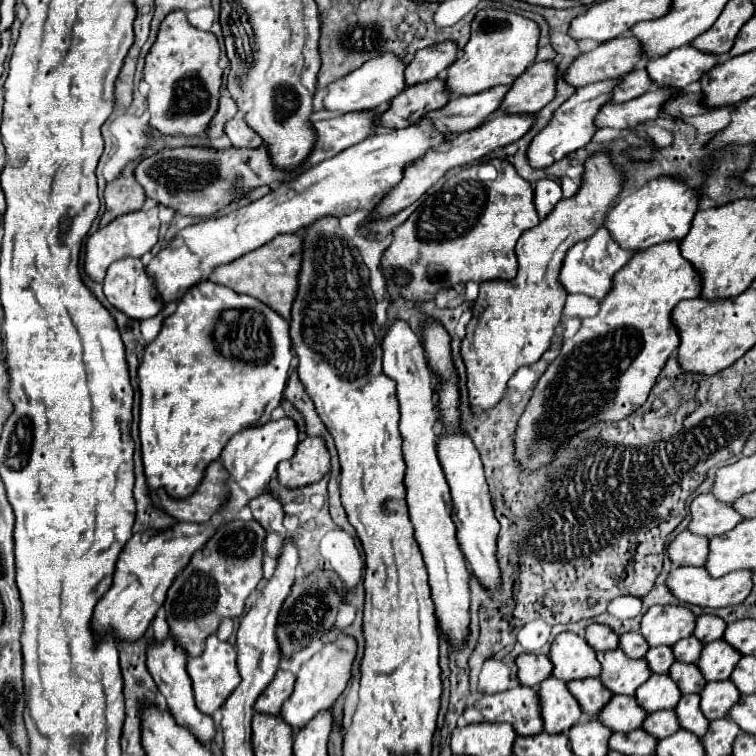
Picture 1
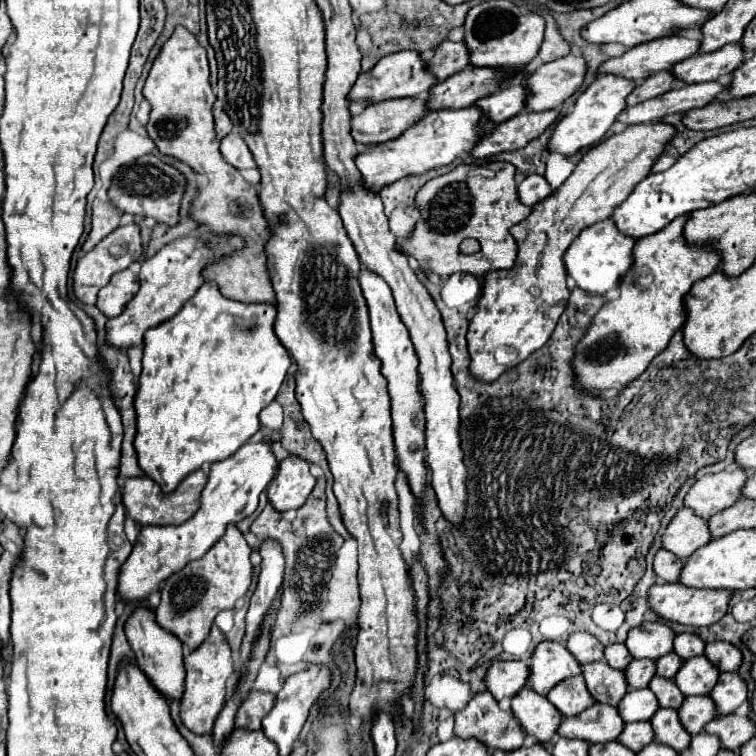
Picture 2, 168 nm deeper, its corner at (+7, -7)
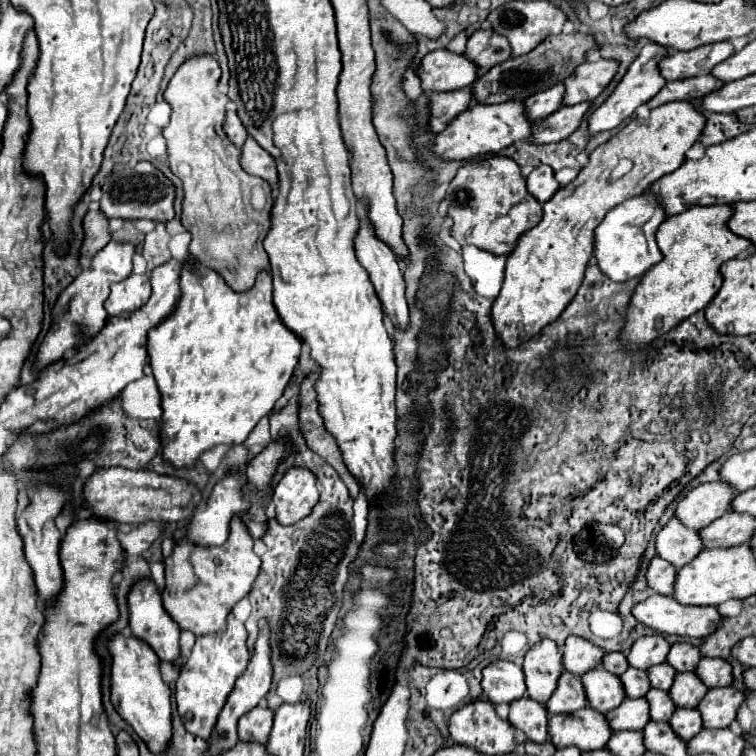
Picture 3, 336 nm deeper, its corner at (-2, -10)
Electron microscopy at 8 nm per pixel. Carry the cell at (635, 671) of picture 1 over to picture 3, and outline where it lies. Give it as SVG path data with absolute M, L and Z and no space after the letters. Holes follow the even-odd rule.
M594 668L582 674L582 686L586 692L586 702L596 712L610 712L624 700L624 688L618 676L604 668Z

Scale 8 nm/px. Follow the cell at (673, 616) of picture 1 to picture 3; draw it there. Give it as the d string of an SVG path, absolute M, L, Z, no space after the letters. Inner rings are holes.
M642 636L636 640L630 648L630 654L626 656L628 664L638 670L648 670L654 664L662 664L666 660L666 654L670 650L670 644L660 636Z

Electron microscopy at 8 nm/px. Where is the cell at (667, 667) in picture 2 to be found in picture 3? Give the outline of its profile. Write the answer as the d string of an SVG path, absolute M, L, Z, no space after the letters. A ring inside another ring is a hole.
M668 662L656 664L652 668L648 668L648 676L650 676L650 686L652 688L660 688L660 690L670 690L672 682L674 682L674 668L670 668Z

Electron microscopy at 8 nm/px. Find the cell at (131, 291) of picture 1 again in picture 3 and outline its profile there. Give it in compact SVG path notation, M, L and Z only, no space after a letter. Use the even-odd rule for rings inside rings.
M130 274L126 280L112 286L104 308L110 316L118 316L122 312L134 312L146 304L150 298L150 278L146 274Z

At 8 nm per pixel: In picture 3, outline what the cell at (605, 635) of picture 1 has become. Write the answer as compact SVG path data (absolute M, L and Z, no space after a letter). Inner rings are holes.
M568 636L564 642L562 666L566 672L574 676L582 676L592 668L598 668L602 664L602 658L604 658L604 650L580 636Z

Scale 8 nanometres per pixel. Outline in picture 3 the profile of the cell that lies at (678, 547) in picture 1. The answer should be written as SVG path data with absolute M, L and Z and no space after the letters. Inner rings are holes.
M654 556L648 564L646 572L646 584L658 594L670 596L674 590L674 578L676 578L676 568L670 566L666 560Z

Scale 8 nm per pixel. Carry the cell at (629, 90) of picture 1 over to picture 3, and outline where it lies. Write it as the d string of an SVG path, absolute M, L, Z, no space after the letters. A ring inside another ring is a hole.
M702 74L702 76L694 76L694 78L684 78L678 82L668 82L650 102L650 108L656 108L660 104L672 102L672 100L694 100L694 98L702 98L718 88L722 88L724 82L714 78L712 74Z

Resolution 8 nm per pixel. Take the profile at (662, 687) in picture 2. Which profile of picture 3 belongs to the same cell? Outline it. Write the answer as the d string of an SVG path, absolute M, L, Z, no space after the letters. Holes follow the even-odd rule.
M652 688L646 694L646 700L650 704L650 720L654 720L654 722L668 722L676 710L668 692L662 692L658 688Z

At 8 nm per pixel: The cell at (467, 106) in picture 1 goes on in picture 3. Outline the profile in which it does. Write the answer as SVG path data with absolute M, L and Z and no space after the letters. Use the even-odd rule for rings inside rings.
M556 84L544 92L526 98L526 112L532 120L542 120L564 106L564 84Z

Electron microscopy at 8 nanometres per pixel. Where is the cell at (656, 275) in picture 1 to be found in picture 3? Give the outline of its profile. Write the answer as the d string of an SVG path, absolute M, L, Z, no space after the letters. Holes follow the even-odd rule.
M728 204L694 206L686 212L680 212L678 216L666 218L660 224L656 240L664 258L640 278L642 282L632 296L624 328L624 340L628 342L628 348L636 350L666 334L674 324L680 324L692 312L702 310L716 296L722 284L720 266L752 248L750 240L730 232L728 220L732 212L732 206Z

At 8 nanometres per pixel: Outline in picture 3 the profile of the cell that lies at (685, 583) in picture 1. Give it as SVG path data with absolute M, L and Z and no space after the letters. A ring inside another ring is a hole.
M654 594L632 608L632 616L658 634L704 638L720 624L714 606L682 606L670 596Z

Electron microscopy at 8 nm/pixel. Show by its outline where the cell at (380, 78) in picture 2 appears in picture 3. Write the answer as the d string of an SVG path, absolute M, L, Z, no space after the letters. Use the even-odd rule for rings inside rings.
M434 50L424 56L418 76L424 92L448 92L474 84L474 80L480 76L480 68L466 56L448 50Z

